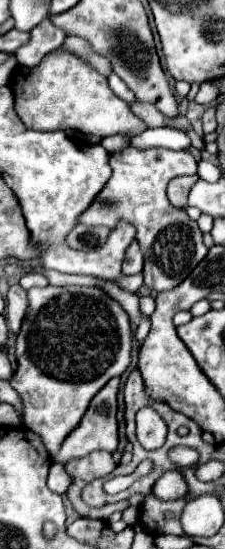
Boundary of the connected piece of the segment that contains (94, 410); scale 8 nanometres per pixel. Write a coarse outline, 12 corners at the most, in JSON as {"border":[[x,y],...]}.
{"border":[[113,377],[91,401],[85,419],[69,433],[57,463],[93,451],[113,453],[117,389]]}

